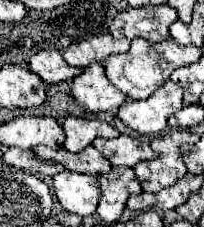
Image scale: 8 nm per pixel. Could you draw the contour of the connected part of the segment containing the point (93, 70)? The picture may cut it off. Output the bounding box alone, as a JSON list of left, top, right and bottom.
[71,62,127,112]

